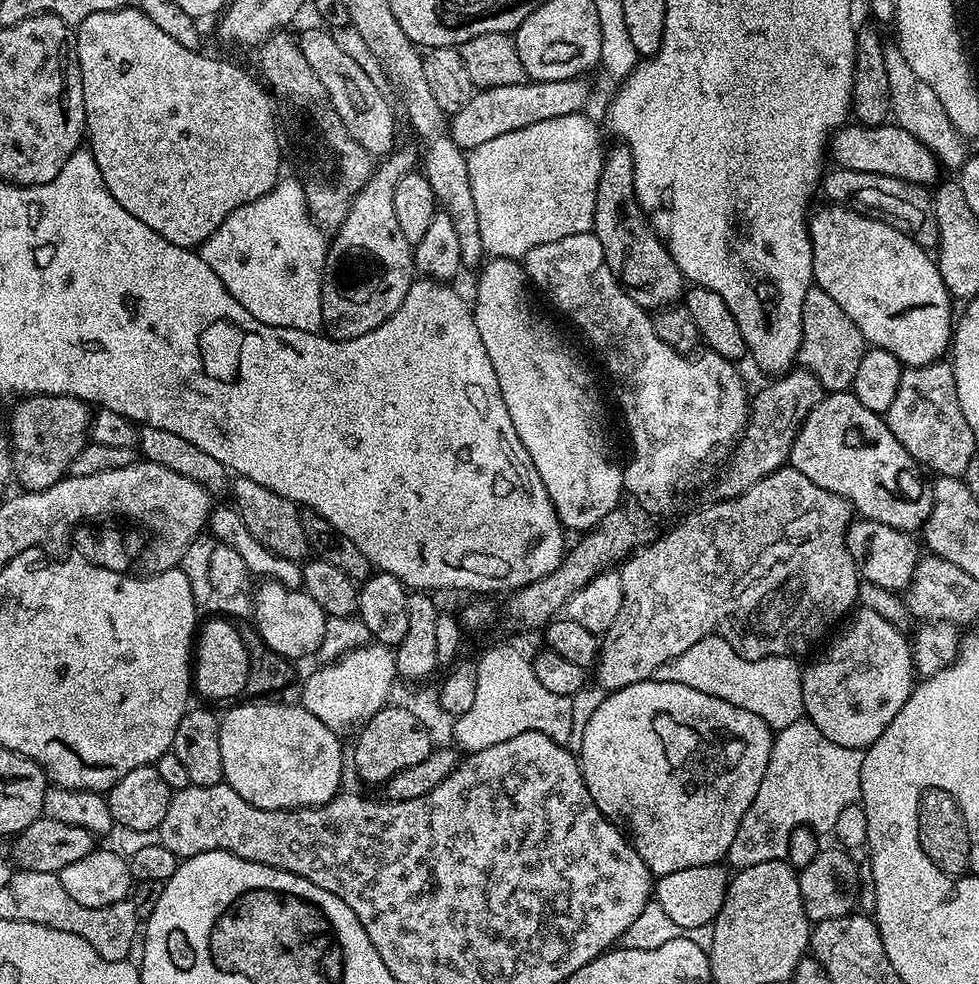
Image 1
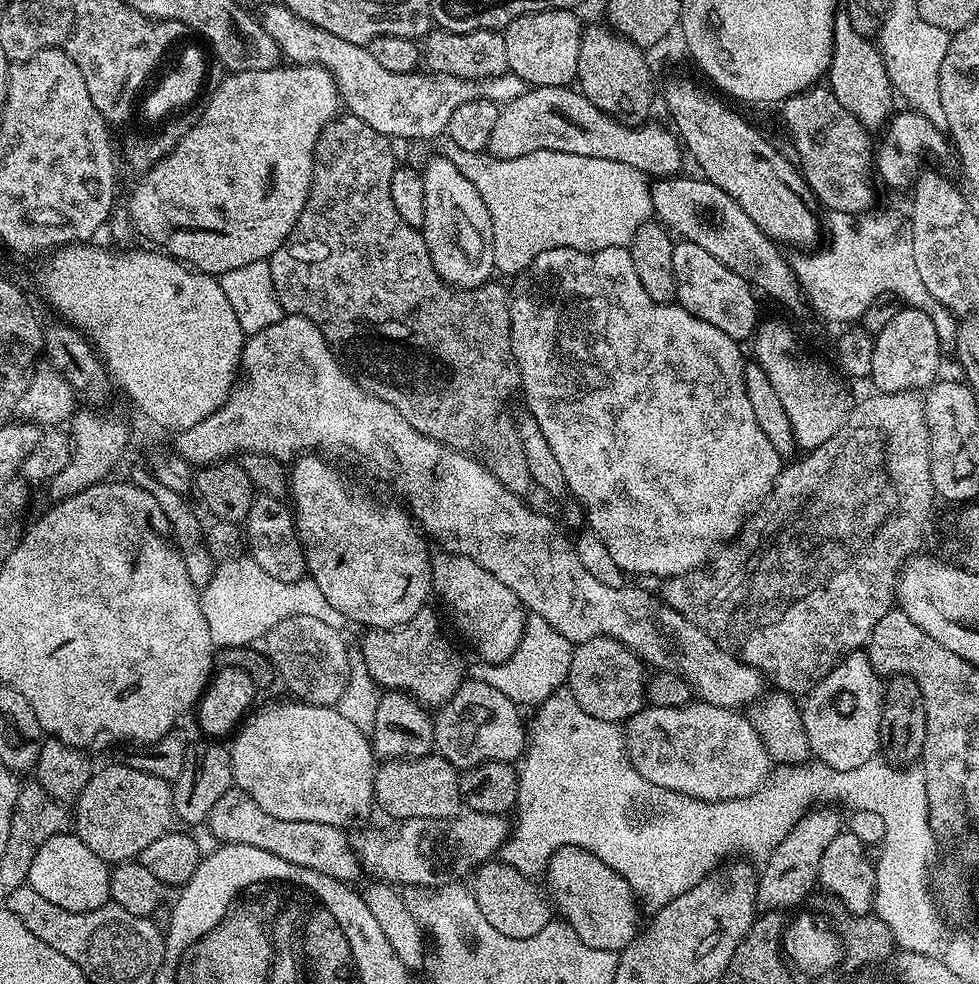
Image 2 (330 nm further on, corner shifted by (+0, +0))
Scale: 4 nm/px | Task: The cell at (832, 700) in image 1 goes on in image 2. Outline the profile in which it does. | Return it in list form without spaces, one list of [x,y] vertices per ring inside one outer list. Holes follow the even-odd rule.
[[[860,650],[848,653],[803,697],[802,715],[809,753],[834,770],[855,770],[877,759],[883,705],[882,680],[870,666],[867,655]]]

